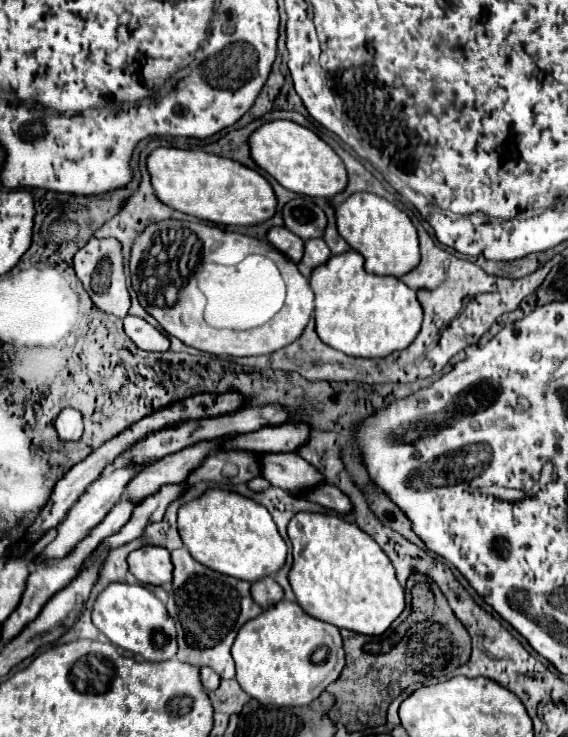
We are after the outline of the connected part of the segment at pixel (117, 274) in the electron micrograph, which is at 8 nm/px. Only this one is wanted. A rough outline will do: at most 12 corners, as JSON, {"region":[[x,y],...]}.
{"region":[[90,238],[74,270],[96,308],[124,318],[120,244]]}

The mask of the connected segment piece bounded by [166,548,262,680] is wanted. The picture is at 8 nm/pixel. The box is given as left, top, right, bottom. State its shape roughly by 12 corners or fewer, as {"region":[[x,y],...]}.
{"region":[[172,550],[176,658],[234,678],[250,582]]}

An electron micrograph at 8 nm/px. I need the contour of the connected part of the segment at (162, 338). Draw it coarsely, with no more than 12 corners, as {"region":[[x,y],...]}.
{"region":[[136,316],[124,318],[124,332],[142,350],[164,352],[166,334]]}

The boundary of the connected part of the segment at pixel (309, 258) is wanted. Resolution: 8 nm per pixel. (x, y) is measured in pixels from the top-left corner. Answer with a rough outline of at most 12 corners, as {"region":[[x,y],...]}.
{"region":[[322,238],[304,240],[298,270],[304,278],[326,262],[330,250]]}

